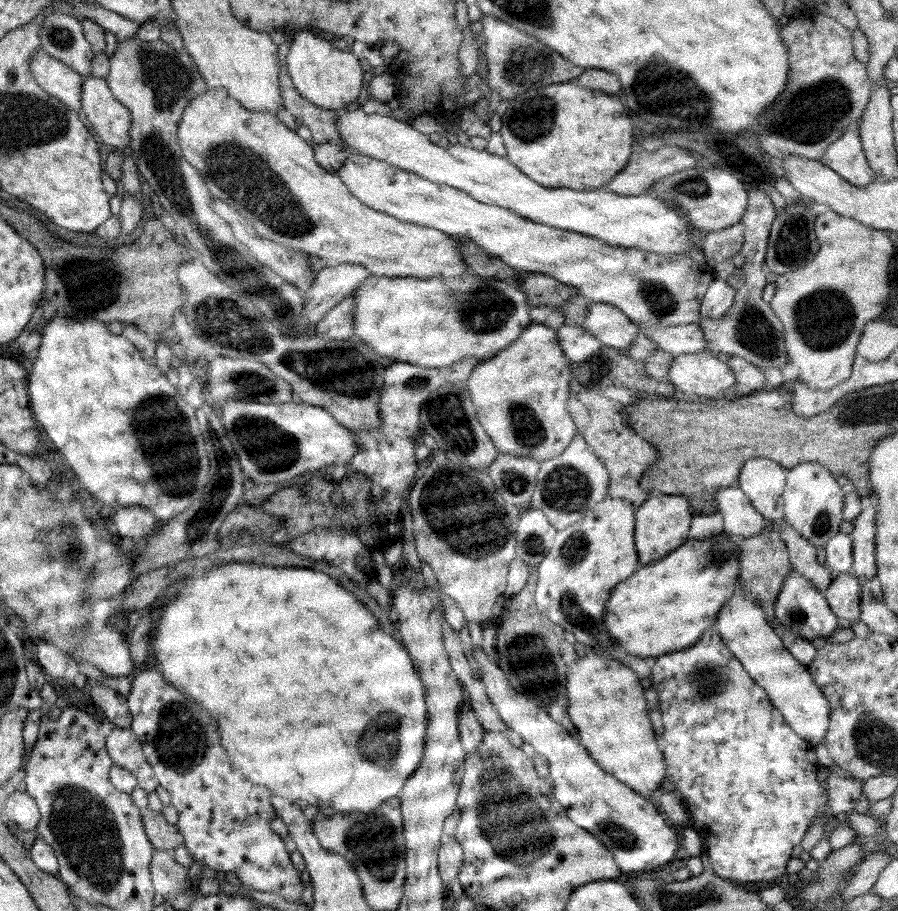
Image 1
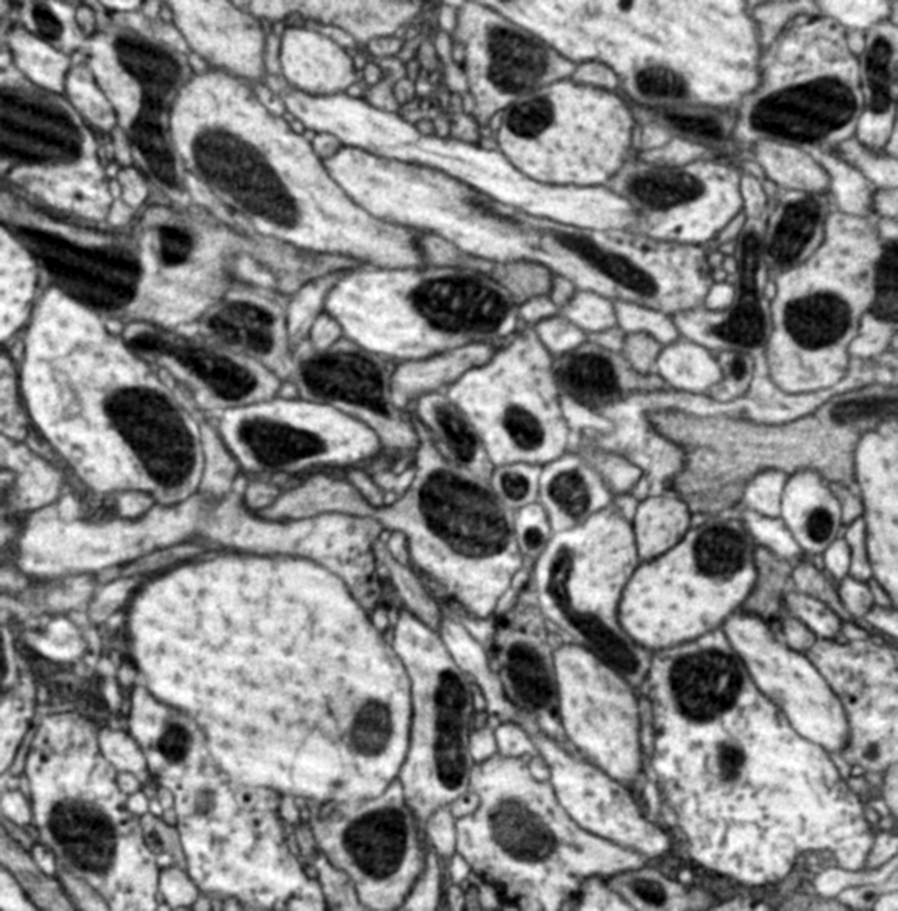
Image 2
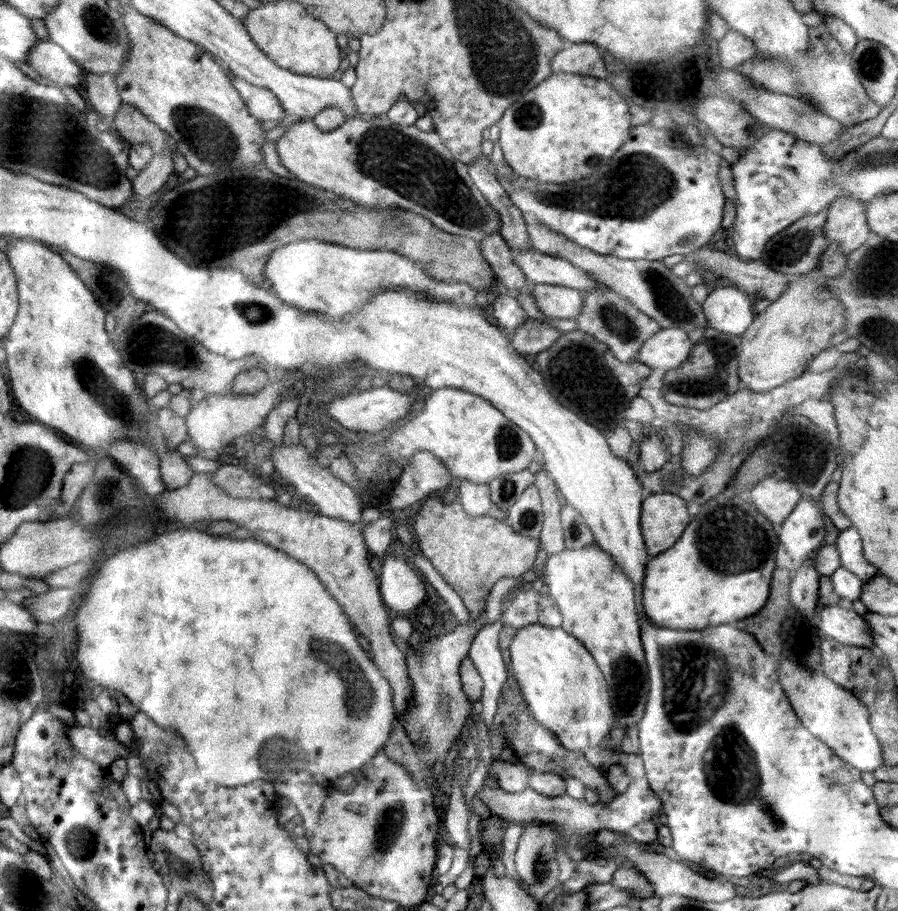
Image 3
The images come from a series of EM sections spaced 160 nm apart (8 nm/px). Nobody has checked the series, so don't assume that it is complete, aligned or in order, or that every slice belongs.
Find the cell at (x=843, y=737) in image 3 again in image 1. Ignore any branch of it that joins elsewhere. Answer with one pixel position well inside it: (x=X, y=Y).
(x=741, y=622)

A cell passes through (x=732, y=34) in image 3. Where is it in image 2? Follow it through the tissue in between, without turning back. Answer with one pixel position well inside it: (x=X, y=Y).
(x=772, y=18)

